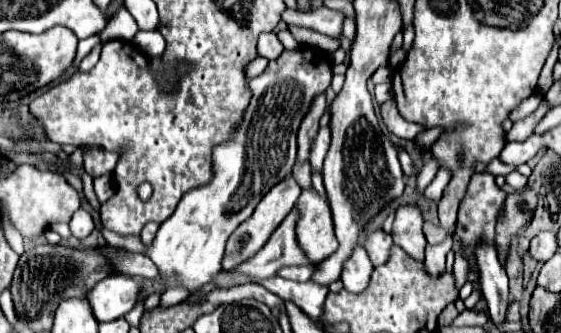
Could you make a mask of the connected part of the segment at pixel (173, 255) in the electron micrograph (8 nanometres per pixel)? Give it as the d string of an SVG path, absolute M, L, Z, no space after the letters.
M304 45L294 51L284 51L278 59L270 61L266 71L248 83L252 99L234 135L212 151L214 175L210 183L186 191L176 211L160 225L148 247L140 236L122 237L101 225L99 231L107 244L150 257L166 277L168 287L184 285L190 293L202 289L212 275L222 269L226 239L232 231L254 213L258 201L270 187L292 175L296 131L312 101L330 85L330 79L332 63L324 61L324 51L318 47Z

